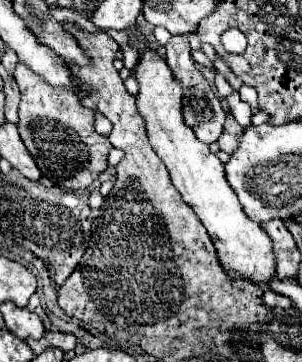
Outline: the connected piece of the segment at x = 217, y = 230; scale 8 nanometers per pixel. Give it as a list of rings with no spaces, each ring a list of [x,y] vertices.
[[[133,25],[125,31],[131,33],[129,41],[139,51],[139,63],[133,69],[133,75],[139,81],[137,109],[147,123],[149,143],[167,165],[175,189],[181,193],[185,203],[191,205],[199,221],[207,227],[207,233],[217,247],[219,261],[229,273],[243,275],[245,279],[251,279],[255,283],[271,281],[275,273],[271,239],[259,223],[253,223],[245,215],[235,191],[225,179],[225,169],[219,157],[211,153],[209,145],[201,143],[193,135],[193,131],[189,131],[183,117],[183,87],[179,79],[173,75],[173,71],[169,71],[165,59],[143,39],[139,27]]]

